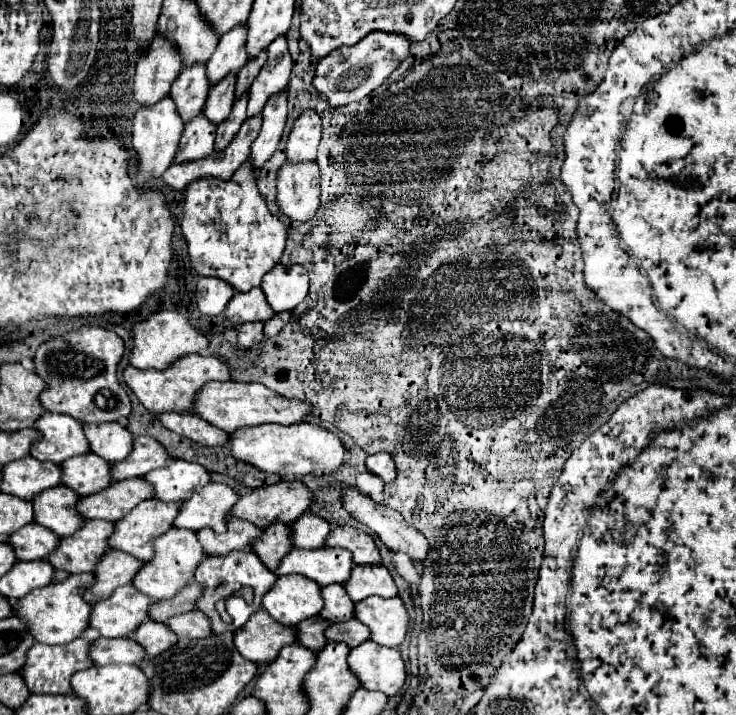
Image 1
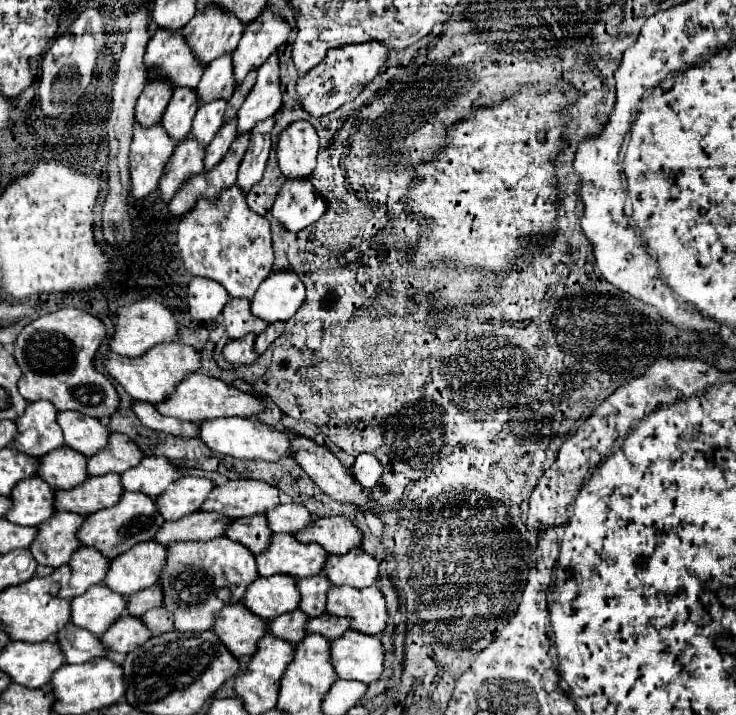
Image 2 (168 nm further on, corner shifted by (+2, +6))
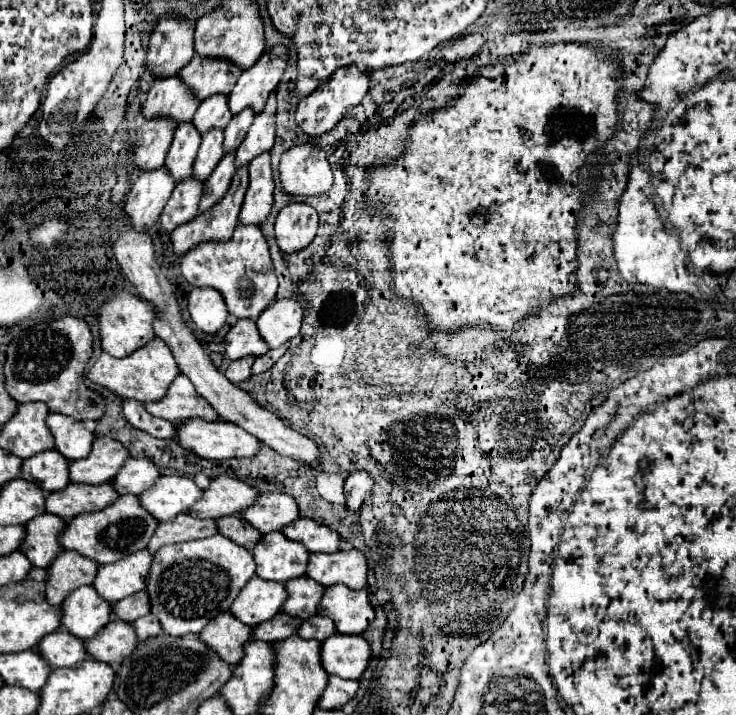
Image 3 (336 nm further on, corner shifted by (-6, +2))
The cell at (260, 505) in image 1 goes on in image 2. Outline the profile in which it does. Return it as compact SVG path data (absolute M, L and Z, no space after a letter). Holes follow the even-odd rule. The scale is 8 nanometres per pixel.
M226 480L222 486L214 486L212 494L204 500L202 512L218 512L228 518L242 518L242 516L254 516L254 514L264 514L278 506L278 488L268 486L262 480Z

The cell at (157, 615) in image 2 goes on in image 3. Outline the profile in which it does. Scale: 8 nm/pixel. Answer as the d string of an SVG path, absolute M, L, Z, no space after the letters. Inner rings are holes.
M146 614L144 618L138 618L134 622L134 628L136 628L136 634L140 640L146 640L146 638L152 638L152 636L158 636L162 632L162 626L160 626L160 620L154 616L154 614Z

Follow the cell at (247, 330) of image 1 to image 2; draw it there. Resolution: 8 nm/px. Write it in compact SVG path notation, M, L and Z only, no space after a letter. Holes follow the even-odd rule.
M248 334L240 340L228 342L222 350L224 360L230 364L254 364L258 358L258 354L254 352L254 340L256 340L256 336Z

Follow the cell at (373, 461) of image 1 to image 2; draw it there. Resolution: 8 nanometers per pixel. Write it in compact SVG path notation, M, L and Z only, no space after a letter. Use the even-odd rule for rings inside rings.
M360 454L356 456L350 474L356 478L356 482L360 482L360 486L364 486L364 490L370 490L382 476L382 464L372 454Z

